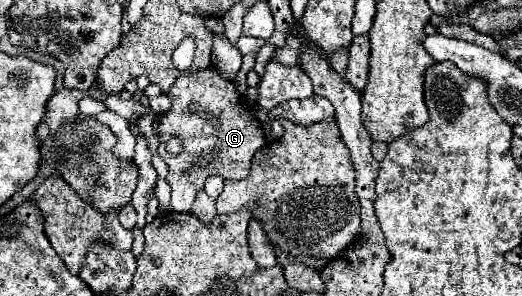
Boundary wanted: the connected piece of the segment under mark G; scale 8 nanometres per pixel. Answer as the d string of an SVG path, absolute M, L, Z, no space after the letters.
M213 67L201 69L195 75L181 75L171 87L169 97L173 99L173 107L159 117L159 127L157 127L161 141L159 155L169 167L167 183L171 185L171 203L169 203L171 211L191 213L195 195L197 191L203 189L203 183L207 177L221 175L223 179L245 179L249 175L251 159L265 145L265 135L253 111L247 107L247 103L237 93L235 85L223 79Z

